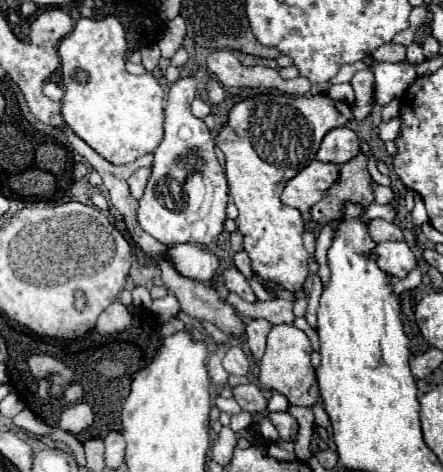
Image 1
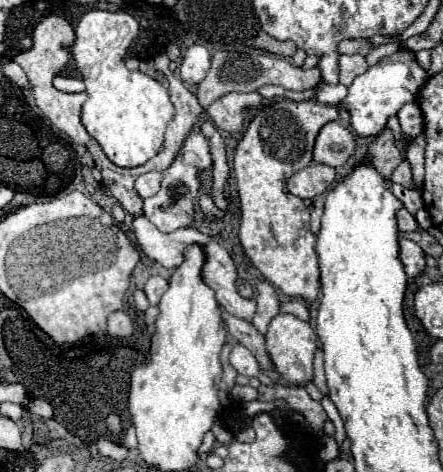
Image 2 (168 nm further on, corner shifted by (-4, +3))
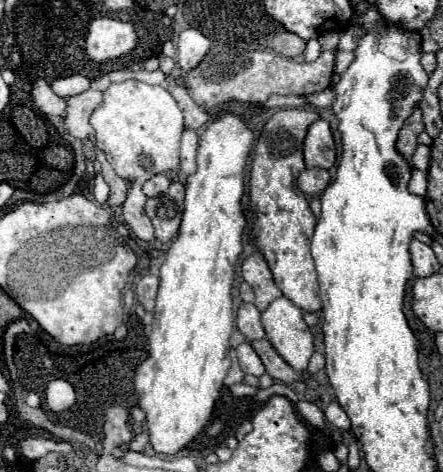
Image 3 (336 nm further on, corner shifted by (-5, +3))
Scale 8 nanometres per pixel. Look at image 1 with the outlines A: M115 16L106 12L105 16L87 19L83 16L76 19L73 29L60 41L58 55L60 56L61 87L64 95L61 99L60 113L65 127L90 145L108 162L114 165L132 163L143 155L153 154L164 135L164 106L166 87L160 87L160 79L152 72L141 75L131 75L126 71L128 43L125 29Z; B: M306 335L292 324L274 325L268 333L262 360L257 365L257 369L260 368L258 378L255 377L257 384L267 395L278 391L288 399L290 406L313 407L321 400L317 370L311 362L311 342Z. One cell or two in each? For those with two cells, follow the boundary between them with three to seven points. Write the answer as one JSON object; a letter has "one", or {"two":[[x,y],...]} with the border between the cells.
{"A":"one","B":"one"}

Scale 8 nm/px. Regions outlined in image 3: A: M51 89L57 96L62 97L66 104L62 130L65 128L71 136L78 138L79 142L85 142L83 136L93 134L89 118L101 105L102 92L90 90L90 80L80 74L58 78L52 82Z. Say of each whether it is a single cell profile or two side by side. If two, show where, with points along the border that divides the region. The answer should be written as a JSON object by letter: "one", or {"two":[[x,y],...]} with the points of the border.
{"A":{"two":[[89,90],[75,94],[62,97]]}}

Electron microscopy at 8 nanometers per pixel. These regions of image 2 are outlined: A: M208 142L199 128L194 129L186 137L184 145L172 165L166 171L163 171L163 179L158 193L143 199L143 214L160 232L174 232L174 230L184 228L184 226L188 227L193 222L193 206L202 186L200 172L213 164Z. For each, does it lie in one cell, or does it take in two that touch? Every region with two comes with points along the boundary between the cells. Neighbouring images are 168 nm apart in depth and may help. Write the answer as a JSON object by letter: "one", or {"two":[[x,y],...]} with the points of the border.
{"A":"one"}

